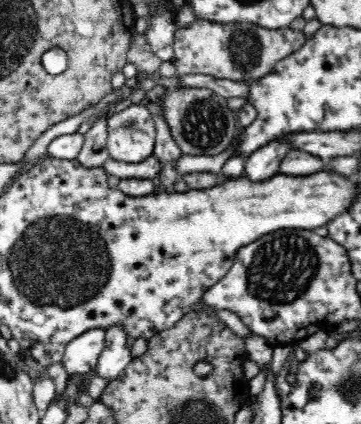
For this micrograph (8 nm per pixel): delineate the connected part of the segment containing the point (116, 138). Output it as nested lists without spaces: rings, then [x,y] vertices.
[[[130,105],[118,114],[108,114],[107,147],[110,159],[130,164],[146,160],[146,158],[153,155],[155,136],[154,116],[144,106]]]

